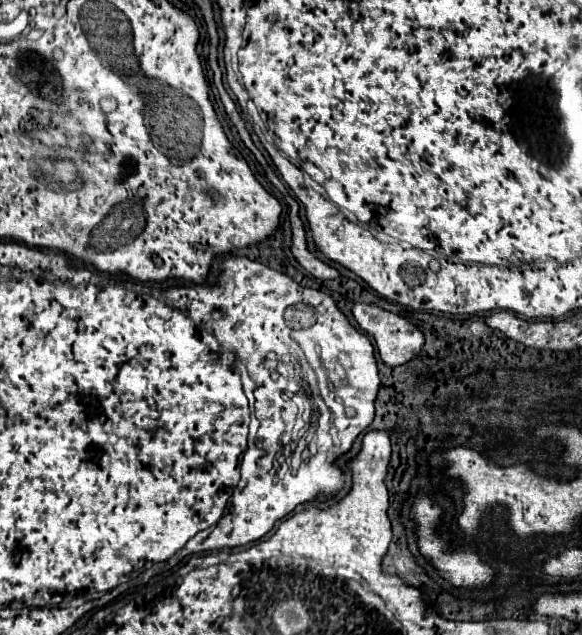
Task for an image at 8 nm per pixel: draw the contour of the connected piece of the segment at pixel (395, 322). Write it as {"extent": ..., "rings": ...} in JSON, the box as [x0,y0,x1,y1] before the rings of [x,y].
{"extent":[352,303,424,367],"rings":[[[356,303],[354,309],[352,309],[352,315],[358,323],[358,327],[368,333],[370,337],[374,337],[376,341],[376,347],[380,351],[380,357],[382,361],[388,365],[388,367],[398,367],[398,365],[404,365],[408,363],[410,359],[414,359],[422,345],[424,345],[424,337],[420,333],[418,327],[414,327],[412,323],[408,323],[404,317],[396,315],[396,313],[390,313],[390,311],[384,311],[376,305],[364,305],[364,303]]]}

